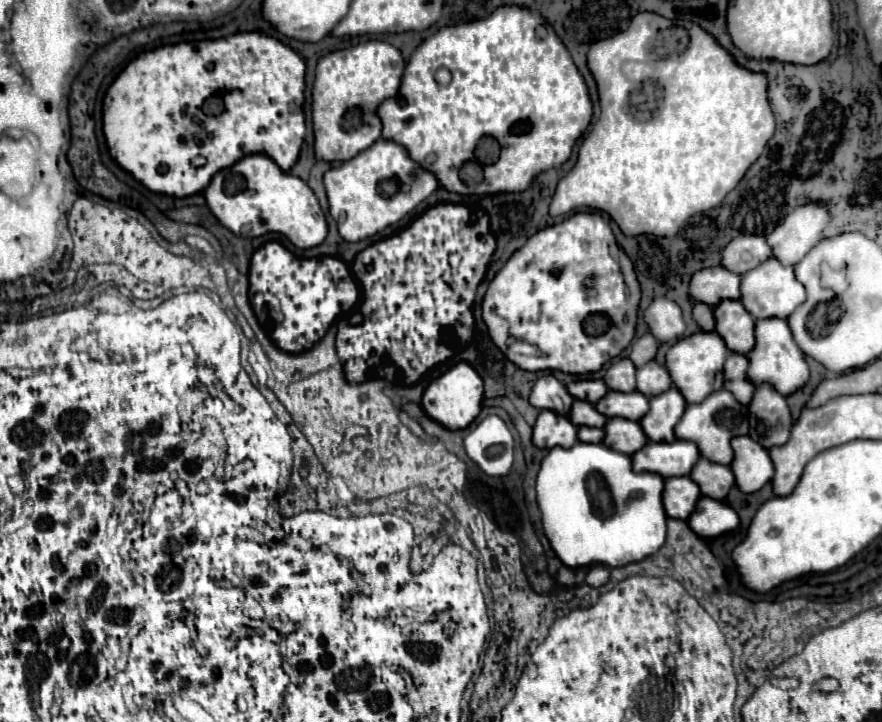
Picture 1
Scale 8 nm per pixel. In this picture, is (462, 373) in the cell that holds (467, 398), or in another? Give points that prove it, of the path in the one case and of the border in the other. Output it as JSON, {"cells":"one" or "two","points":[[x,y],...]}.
{"cells":"one","points":[[458,387]]}

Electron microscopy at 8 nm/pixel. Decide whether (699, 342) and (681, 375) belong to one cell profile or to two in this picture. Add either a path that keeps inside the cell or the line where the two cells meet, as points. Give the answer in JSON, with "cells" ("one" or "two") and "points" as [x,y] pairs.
{"cells":"one","points":[[686,356]]}

